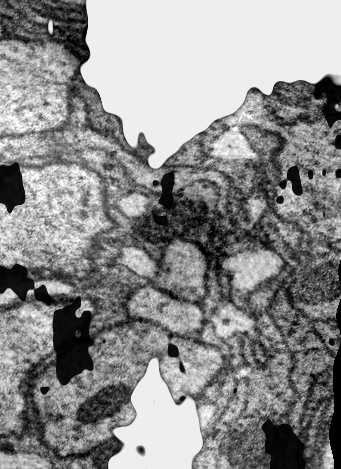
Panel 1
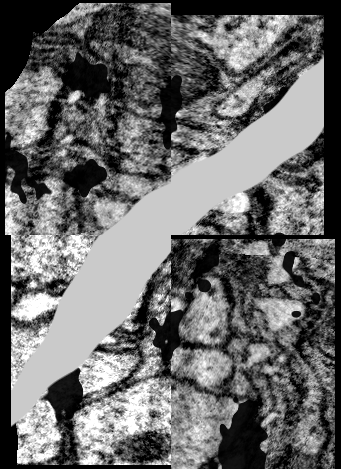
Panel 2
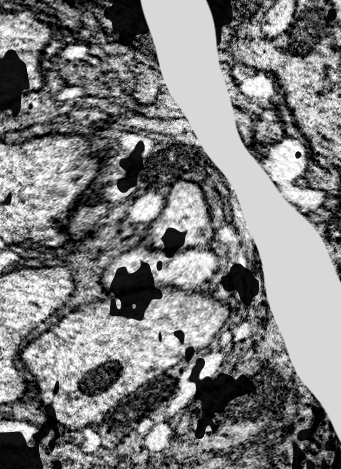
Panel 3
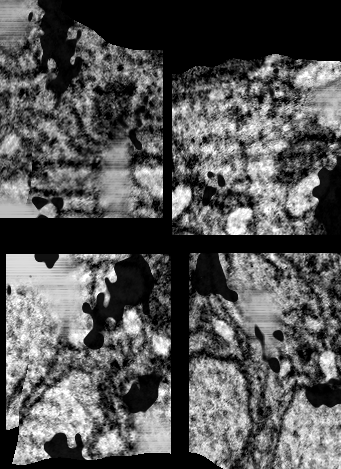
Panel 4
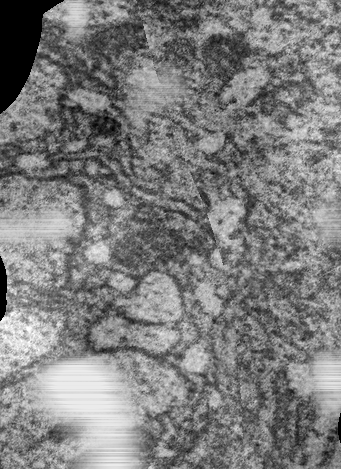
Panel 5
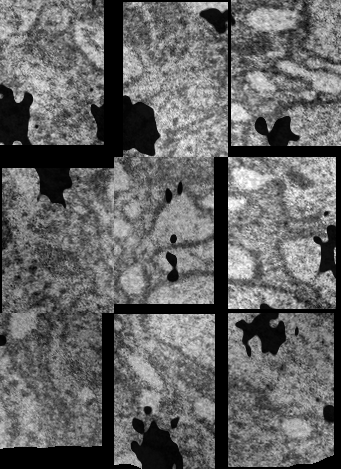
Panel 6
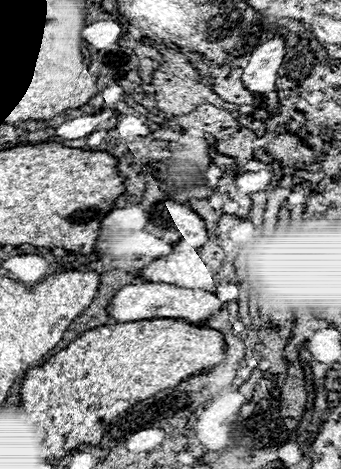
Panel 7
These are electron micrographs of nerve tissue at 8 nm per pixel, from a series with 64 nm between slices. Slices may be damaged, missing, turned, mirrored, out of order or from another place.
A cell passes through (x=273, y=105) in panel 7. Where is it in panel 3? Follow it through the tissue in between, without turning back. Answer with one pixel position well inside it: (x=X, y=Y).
(x=282, y=16)

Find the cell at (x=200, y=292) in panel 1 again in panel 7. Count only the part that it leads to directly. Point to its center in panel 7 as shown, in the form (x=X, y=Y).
(x=195, y=264)

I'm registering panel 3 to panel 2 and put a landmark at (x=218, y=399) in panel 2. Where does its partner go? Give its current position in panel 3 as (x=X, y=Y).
(x=203, y=297)

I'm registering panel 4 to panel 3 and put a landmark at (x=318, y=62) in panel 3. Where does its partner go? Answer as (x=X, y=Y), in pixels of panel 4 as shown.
(x=276, y=143)

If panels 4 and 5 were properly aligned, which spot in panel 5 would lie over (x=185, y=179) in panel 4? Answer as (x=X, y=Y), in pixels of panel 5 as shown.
(x=255, y=208)

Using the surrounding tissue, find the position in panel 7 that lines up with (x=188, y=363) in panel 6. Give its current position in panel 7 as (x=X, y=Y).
(x=170, y=395)

